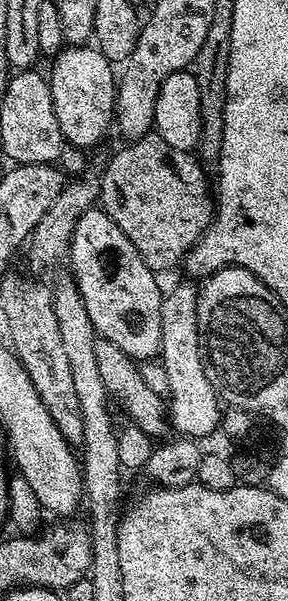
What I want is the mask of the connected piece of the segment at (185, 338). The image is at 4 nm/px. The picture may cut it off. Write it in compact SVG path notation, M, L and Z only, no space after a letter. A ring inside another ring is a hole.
M177 285L161 298L163 339L159 362L165 368L170 384L167 394L167 421L173 424L174 434L190 439L202 439L208 433L218 432L223 416L222 398L205 369L199 343L199 315L197 314L198 286Z

